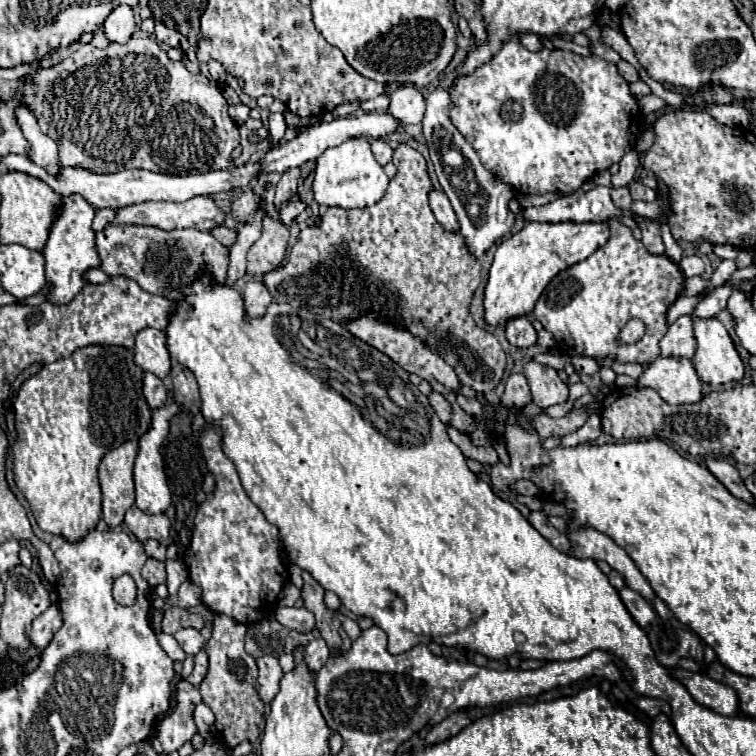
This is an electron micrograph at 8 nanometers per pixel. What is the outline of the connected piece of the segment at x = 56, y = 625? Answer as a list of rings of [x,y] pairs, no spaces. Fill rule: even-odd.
[[[52,604],[46,612],[42,612],[42,614],[32,622],[32,626],[30,626],[30,630],[26,632],[26,636],[28,636],[28,640],[30,640],[32,646],[44,650],[44,648],[52,642],[54,634],[56,634],[60,628],[62,628],[62,614],[60,614],[58,606]]]

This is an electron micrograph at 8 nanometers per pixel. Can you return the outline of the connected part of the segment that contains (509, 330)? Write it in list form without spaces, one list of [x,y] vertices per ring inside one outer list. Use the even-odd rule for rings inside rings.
[[[516,316],[506,322],[506,338],[512,346],[528,348],[536,342],[536,330],[526,316]]]

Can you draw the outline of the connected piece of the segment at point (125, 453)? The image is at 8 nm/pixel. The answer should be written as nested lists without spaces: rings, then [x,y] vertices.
[[[124,442],[110,450],[100,462],[98,476],[102,492],[102,518],[110,528],[120,526],[126,510],[134,504],[132,466],[136,450],[136,442]]]

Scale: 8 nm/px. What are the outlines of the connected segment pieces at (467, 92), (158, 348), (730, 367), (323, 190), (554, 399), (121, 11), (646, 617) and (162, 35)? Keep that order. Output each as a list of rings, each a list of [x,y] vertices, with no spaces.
[[[508,40],[502,44],[500,52],[492,56],[490,62],[478,66],[472,74],[458,74],[456,80],[450,86],[450,98],[452,98],[452,108],[450,108],[450,120],[452,124],[462,132],[462,136],[468,140],[468,144],[476,150],[476,154],[480,156],[482,164],[486,170],[490,170],[494,176],[498,176],[502,182],[506,182],[508,186],[512,186],[516,192],[520,194],[548,194],[548,192],[562,192],[562,194],[570,194],[580,190],[580,186],[590,180],[594,174],[608,170],[612,164],[620,162],[620,158],[636,146],[636,134],[638,134],[638,118],[640,118],[640,108],[636,98],[630,92],[630,86],[626,80],[622,80],[622,76],[616,70],[616,64],[610,64],[606,60],[602,60],[600,56],[580,56],[568,50],[558,50],[558,48],[542,48],[538,52],[530,52],[526,50],[520,42],[516,40]]]
[[[144,328],[136,334],[134,364],[138,364],[144,372],[156,374],[158,378],[168,376],[170,356],[166,350],[166,336],[162,330]]]
[[[698,318],[694,320],[694,338],[698,342],[696,356],[692,360],[700,380],[708,384],[724,384],[740,380],[744,376],[744,364],[718,318]]]
[[[350,138],[336,148],[328,148],[318,160],[314,170],[314,200],[322,206],[340,208],[366,208],[376,204],[389,185],[384,168],[374,160],[370,142],[366,138]]]
[[[528,360],[522,374],[528,380],[536,406],[552,406],[568,398],[568,386],[558,378],[558,372],[554,368],[544,366],[536,360]]]
[[[126,6],[114,8],[114,12],[110,12],[110,16],[104,22],[104,32],[110,42],[124,44],[134,34],[134,30],[136,30],[134,10]]]
[[[624,586],[624,588],[620,590],[620,598],[622,598],[622,602],[626,604],[626,610],[630,612],[630,616],[636,620],[636,624],[638,624],[640,628],[648,626],[648,624],[652,622],[652,618],[656,616],[654,608],[652,608],[638,592],[630,590],[628,586]]]
[[[154,22],[154,26],[156,26],[156,30],[154,30],[154,36],[156,36],[156,40],[160,42],[160,44],[168,44],[168,46],[174,46],[174,48],[178,48],[180,46],[180,40],[182,40],[182,34],[178,32],[178,30],[174,30],[174,28],[168,28],[168,26],[164,26],[162,22]]]

